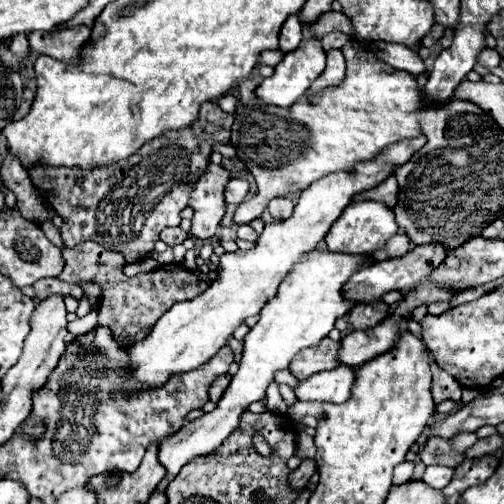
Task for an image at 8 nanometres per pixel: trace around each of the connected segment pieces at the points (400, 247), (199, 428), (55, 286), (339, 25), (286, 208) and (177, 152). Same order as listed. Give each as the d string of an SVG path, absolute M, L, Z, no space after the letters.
M401 232L397 236L393 236L393 240L389 240L389 244L381 250L381 252L373 252L371 258L373 262L381 262L381 260L389 260L389 258L399 258L409 250L409 240L405 240L405 236L401 236Z
M323 246L305 254L303 260L291 268L281 282L277 296L263 306L259 312L259 322L243 338L243 358L239 362L239 370L231 378L231 384L221 396L217 408L197 420L185 422L181 430L159 440L159 462L171 476L177 476L179 470L197 456L217 452L223 440L239 428L239 418L247 406L251 402L265 400L265 390L273 382L275 372L289 368L295 354L299 354L303 348L311 348L321 342L321 338L333 330L335 320L351 310L353 304L345 302L341 288L345 280L357 272L357 268L357 256L329 252Z
M41 278L41 280L37 280L37 284L33 288L41 300L49 298L51 294L71 294L77 300L83 296L83 290L79 286L63 282L59 278Z
M325 12L321 16L321 20L317 20L311 26L303 26L303 36L307 38L323 38L325 34L339 30L343 34L347 34L349 38L353 38L353 24L347 20L347 16L343 12Z
M273 198L267 206L269 214L273 220L283 220L283 218L289 218L291 212L293 212L293 202L289 198Z
M209 102L201 108L199 124L181 128L181 132L165 132L165 136L157 136L157 140L151 140L149 144L141 146L141 150L137 150L129 160L121 160L109 168L95 168L95 172L57 172L57 168L41 172L41 168L37 168L31 180L39 188L41 196L65 220L65 224L61 226L61 236L67 248L91 240L103 244L107 250L121 252L125 256L125 262L133 264L147 258L153 252L153 246L159 240L159 232L165 226L179 226L179 212L187 206L189 194L193 192L201 174L205 174L213 152L213 144L229 144L231 124L233 114L223 112L217 102Z

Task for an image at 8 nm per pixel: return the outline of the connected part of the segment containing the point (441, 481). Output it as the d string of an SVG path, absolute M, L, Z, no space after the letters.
M427 466L423 474L423 482L427 482L433 488L447 486L451 478L453 478L453 468L445 468L445 466Z

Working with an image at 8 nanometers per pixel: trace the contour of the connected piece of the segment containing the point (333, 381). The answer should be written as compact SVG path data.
M341 364L333 370L313 374L309 380L301 382L295 388L295 394L299 400L323 400L341 404L351 398L353 384L355 384L355 368Z

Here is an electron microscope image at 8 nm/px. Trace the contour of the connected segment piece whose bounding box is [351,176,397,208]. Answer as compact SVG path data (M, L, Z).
M389 176L387 180L383 180L381 184L377 184L371 190L365 190L361 194L355 194L351 202L361 202L361 200L375 200L375 202L383 202L385 206L393 208L393 204L397 202L397 180L393 176Z

